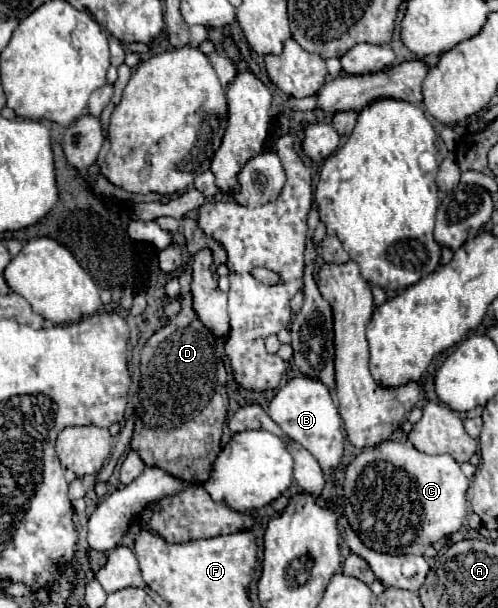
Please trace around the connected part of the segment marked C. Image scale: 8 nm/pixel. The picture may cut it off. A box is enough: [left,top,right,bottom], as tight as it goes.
[343,440,469,554]

